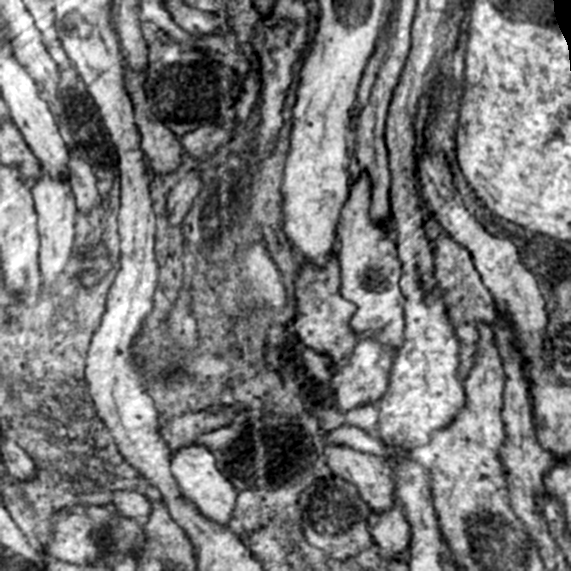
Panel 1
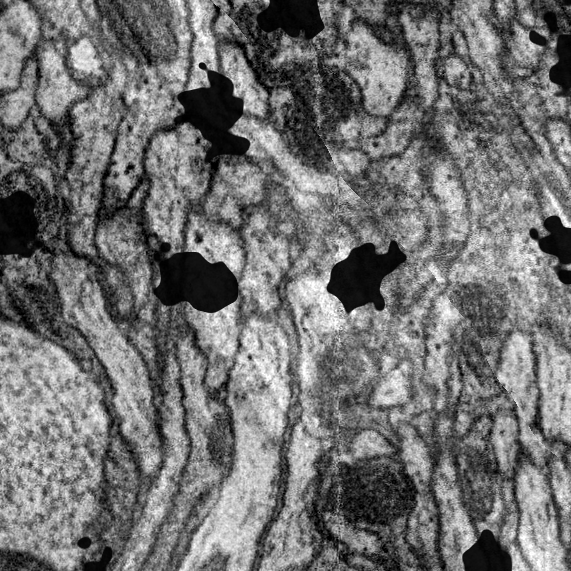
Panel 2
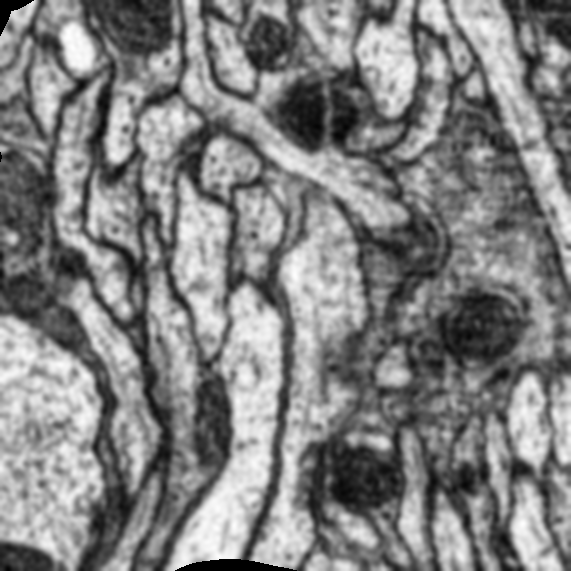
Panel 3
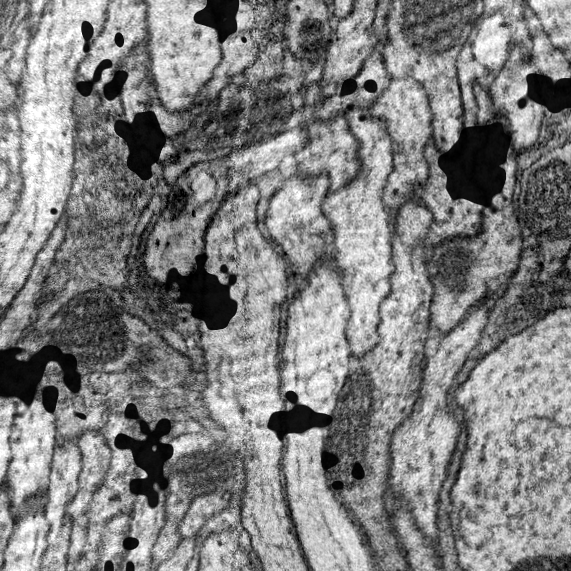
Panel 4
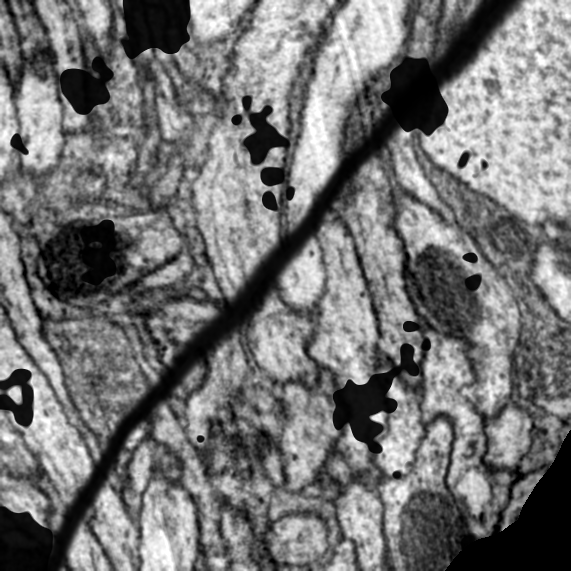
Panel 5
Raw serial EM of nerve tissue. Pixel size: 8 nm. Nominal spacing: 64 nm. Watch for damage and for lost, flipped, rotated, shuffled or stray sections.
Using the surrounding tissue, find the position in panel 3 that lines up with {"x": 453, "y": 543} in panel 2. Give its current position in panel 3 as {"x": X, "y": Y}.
{"x": 442, "y": 529}

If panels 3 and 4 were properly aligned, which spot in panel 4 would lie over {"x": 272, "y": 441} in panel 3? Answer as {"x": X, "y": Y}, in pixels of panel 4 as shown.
{"x": 292, "y": 443}

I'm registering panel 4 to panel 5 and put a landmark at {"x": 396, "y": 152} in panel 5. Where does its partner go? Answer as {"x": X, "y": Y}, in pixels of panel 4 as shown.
{"x": 422, "y": 392}

